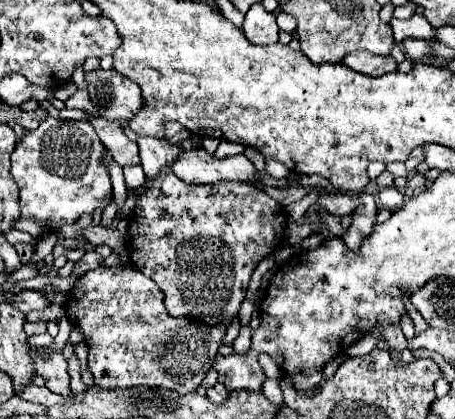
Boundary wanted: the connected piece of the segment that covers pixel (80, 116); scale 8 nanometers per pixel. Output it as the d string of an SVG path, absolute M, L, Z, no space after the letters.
M63 108L59 112L59 116L65 118L65 120L85 120L85 122L89 122L95 128L95 132L99 134L105 148L111 152L113 160L121 168L135 166L140 163L137 142L129 140L127 134L123 132L123 128L117 122L111 122L107 118L93 118L93 116L85 114L83 110L69 110L69 108Z

